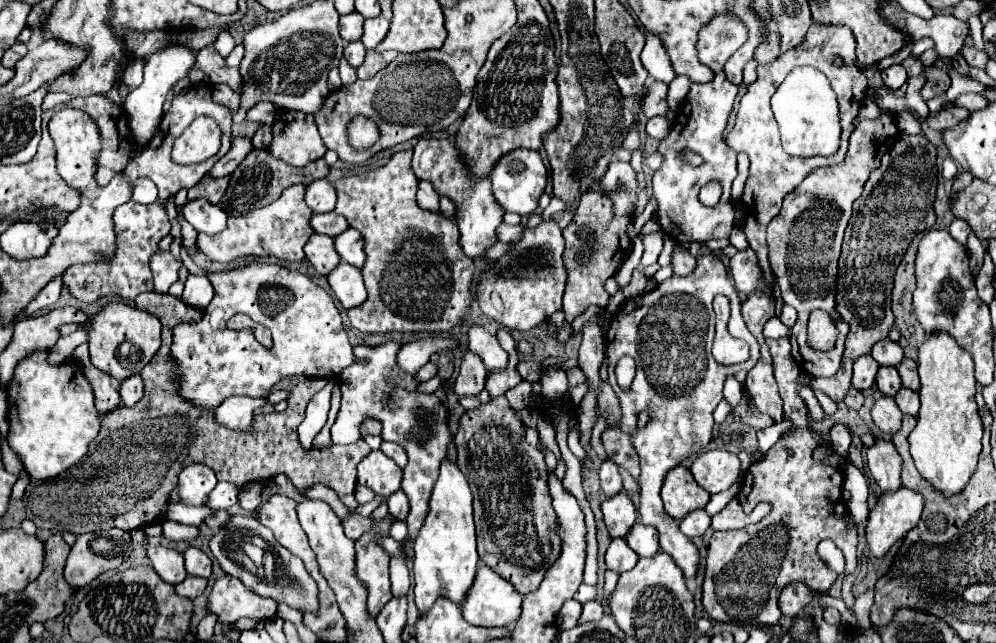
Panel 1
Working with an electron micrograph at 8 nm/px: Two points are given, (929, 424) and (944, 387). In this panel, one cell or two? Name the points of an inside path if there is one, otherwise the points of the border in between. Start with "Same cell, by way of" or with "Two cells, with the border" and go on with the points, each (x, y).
Same cell, by way of (937, 409)

